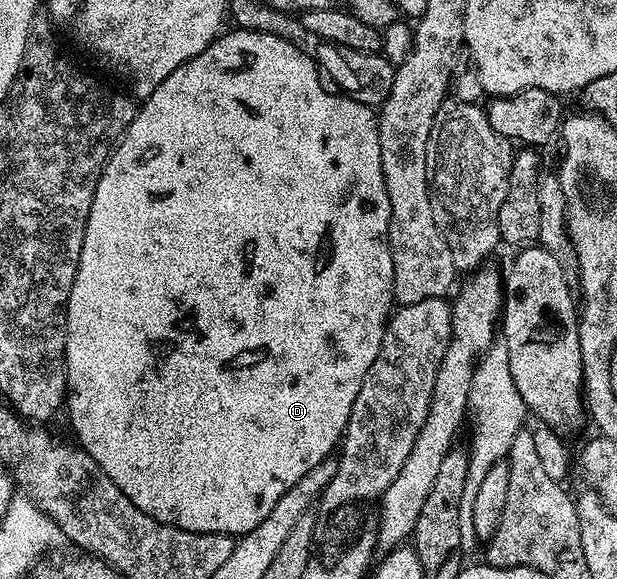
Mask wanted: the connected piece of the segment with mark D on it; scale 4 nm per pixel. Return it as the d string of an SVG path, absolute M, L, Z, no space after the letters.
M232 29L232 30L233 30L233 31L231 31L231 32L229 32L229 31L230 31L230 30L228 30L228 31L227 31L227 32L226 32L226 33L223 33L223 34L220 34L220 36L219 36L219 38L217 38L217 39L215 39L215 40L213 40L213 42L212 42L212 43L210 43L210 45L209 45L209 46L207 46L207 47L206 47L206 48L205 48L205 49L204 49L204 51L202 51L202 52L201 52L201 53L197 53L197 57L193 57L193 58L192 58L192 59L190 59L190 60L189 60L189 61L185 61L185 65L181 65L181 66L180 66L180 67L178 67L178 68L177 68L177 69L173 69L173 73L169 73L169 77L165 77L165 81L161 81L161 85L157 85L157 89L153 89L153 93L152 93L152 94L151 94L151 95L150 95L150 96L149 96L149 97L148 97L148 98L147 98L147 99L145 99L145 100L142 100L142 102L140 102L140 103L139 103L139 104L138 104L138 107L137 107L137 110L136 110L136 113L135 113L135 120L134 120L134 121L133 121L133 122L131 122L131 123L130 123L130 124L129 124L129 125L128 125L128 126L127 126L127 129L126 129L126 131L124 131L124 133L123 133L123 136L121 136L121 137L120 137L120 139L119 139L119 141L118 141L118 143L116 143L116 144L115 144L115 146L114 146L114 148L113 148L113 150L112 150L112 153L111 153L111 155L110 155L110 156L109 156L109 157L108 157L108 158L107 158L107 164L106 164L106 165L105 165L105 169L104 169L104 170L103 170L103 172L102 172L102 173L101 173L101 177L100 177L100 178L99 178L99 180L98 180L98 181L97 181L97 189L96 189L96 190L95 190L95 192L94 192L94 193L93 193L93 205L92 205L92 206L91 206L91 208L90 208L90 209L89 209L89 221L88 221L88 222L87 222L87 224L86 224L86 225L85 225L85 241L84 241L84 242L83 242L83 244L82 244L82 245L81 245L81 257L80 257L80 258L79 258L79 264L78 264L78 265L77 265L77 277L76 277L76 278L75 278L75 280L74 280L74 281L73 281L73 289L72 289L72 290L71 290L71 292L70 292L70 293L69 293L69 301L68 301L68 302L67 302L67 398L66 398L66 400L65 400L65 415L68 415L68 417L69 417L69 418L71 418L71 427L72 427L72 429L73 429L73 430L75 430L75 435L76 435L76 437L77 437L77 438L79 438L79 440L77 440L77 443L78 443L78 446L79 446L79 447L80 447L80 448L81 448L81 450L83 450L83 452L84 452L84 453L86 453L86 454L87 454L87 455L88 455L88 456L89 456L89 457L93 457L93 461L97 461L97 465L101 465L101 469L102 469L102 470L103 470L103 472L104 472L104 473L105 473L105 477L109 477L109 481L113 481L113 485L117 485L117 489L121 489L121 493L125 493L125 497L129 497L129 501L133 501L133 505L137 505L137 509L141 509L141 513L145 513L145 514L146 514L146 515L148 515L148 516L149 516L149 517L153 517L153 518L154 518L154 519L156 519L156 520L157 520L157 521L161 521L161 522L162 522L162 523L164 523L164 524L165 524L165 525L173 525L173 526L174 526L174 527L180 527L180 528L181 528L181 529L185 529L185 530L186 530L186 531L196 531L196 532L197 532L197 533L205 533L205 534L206 534L206 535L230 535L230 536L232 536L232 537L238 537L238 536L240 536L240 535L248 535L248 534L249 534L249 533L250 533L250 531L252 531L252 530L253 530L253 529L257 529L257 525L261 525L261 521L265 521L265 517L269 517L269 509L273 509L273 505L277 505L277 501L281 501L281 497L282 497L282 496L283 496L283 495L284 495L284 493L285 493L285 492L286 492L286 491L288 491L288 489L289 489L289 488L290 488L290 487L292 487L292 486L293 486L293 484L294 484L294 483L296 483L296 482L297 482L297 481L301 481L301 477L305 477L305 473L309 473L309 469L313 469L313 468L314 468L314 467L315 467L315 466L316 466L316 465L318 465L318 463L320 463L320 462L321 462L321 461L325 461L325 460L326 460L326 459L327 459L327 458L329 458L329 456L330 456L330 455L331 455L331 454L332 454L332 452L331 452L331 450L333 450L333 452L334 452L334 451L335 451L335 450L336 450L336 448L338 448L338 447L339 447L339 446L340 446L340 443L341 443L341 440L342 440L342 438L343 438L343 436L344 436L344 431L345 431L345 430L346 430L346 428L347 428L347 420L348 420L348 419L349 419L349 417L350 417L350 414L351 414L351 413L353 413L353 405L354 405L354 401L356 401L356 400L357 400L357 393L359 393L359 392L360 392L360 390L361 390L361 383L362 383L362 382L363 382L363 380L365 380L365 375L366 375L366 373L367 373L367 372L369 372L369 367L370 367L370 366L371 366L371 365L373 365L373 361L375 361L375 360L376 360L376 358L377 358L377 355L378 355L378 351L379 351L379 350L380 350L380 349L381 349L381 345L382 345L382 337L383 337L383 331L384 331L384 330L385 330L385 329L386 329L386 327L387 327L387 322L388 322L388 320L389 320L389 316L390 316L390 315L391 315L391 314L392 314L392 311L393 311L393 296L394 296L394 294L395 294L395 286L394 286L394 285L393 285L393 257L392 257L392 256L391 256L391 246L390 246L390 245L389 245L389 244L388 244L388 243L387 243L387 230L388 230L388 229L389 229L389 221L390 221L390 220L391 220L391 206L390 206L390 205L389 205L389 193L388 193L388 192L387 192L387 190L386 190L386 189L385 189L385 177L384 177L384 176L383 176L383 170L382 170L382 169L381 169L381 137L380 137L380 136L379 136L379 120L378 120L378 118L377 118L377 115L376 115L376 112L375 112L375 111L374 111L374 110L372 110L372 108L369 108L369 107L366 107L366 106L365 106L365 105L364 105L364 104L363 104L363 103L359 103L359 102L358 102L358 101L356 101L356 99L353 99L353 98L351 98L351 96L350 96L350 95L348 95L348 94L346 94L346 93L334 93L334 94L335 94L335 95L330 95L330 93L329 93L329 92L327 92L327 91L326 91L326 89L325 89L325 88L323 88L323 83L324 83L324 80L323 80L323 79L322 79L322 78L321 78L321 71L320 71L320 68L319 68L319 67L318 67L318 66L317 66L317 64L316 64L316 62L315 62L315 60L314 60L314 58L311 58L311 56L309 56L309 55L308 55L308 54L307 54L307 53L305 53L305 52L302 52L302 51L301 51L301 49L297 49L297 48L295 48L295 47L294 47L294 45L292 45L292 44L291 44L291 43L290 43L290 42L289 42L289 41L285 41L285 40L282 40L282 39L281 39L281 37L277 37L277 36L271 36L271 35L270 35L270 34L269 34L269 33L263 33L263 32L255 32L255 31L244 31L244 30L240 30L240 29Z

